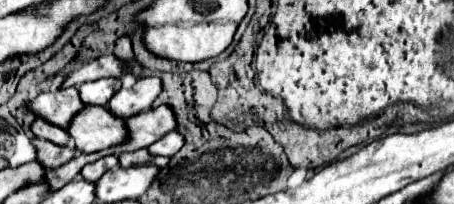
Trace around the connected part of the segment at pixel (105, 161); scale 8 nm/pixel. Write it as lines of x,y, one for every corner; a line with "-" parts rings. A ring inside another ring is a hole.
112,154
112,156
104,156
104,158
100,158
100,160
96,160
96,162
88,164
88,166
84,166
80,174
82,174
86,180
96,182
106,170
110,170
110,168
114,168
114,166
118,166
118,156

